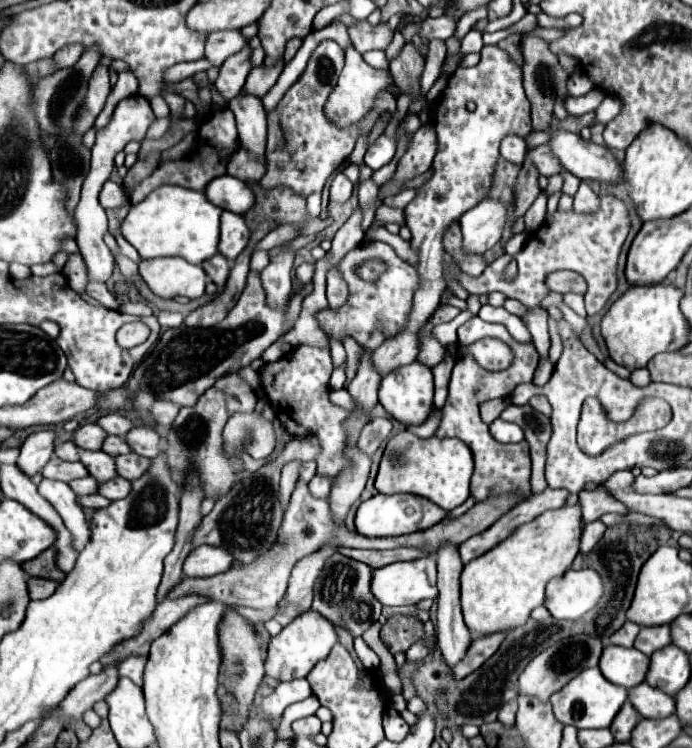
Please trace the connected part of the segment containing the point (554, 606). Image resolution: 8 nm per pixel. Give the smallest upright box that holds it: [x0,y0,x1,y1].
[545,569,603,619]

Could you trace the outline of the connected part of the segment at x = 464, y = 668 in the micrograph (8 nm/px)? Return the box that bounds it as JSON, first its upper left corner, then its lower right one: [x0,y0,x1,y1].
[451,633,505,679]

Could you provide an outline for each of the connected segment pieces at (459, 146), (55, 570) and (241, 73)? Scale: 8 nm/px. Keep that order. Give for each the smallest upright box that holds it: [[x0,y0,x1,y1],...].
[[373,47,533,375],[21,547,65,581],[215,43,253,101]]

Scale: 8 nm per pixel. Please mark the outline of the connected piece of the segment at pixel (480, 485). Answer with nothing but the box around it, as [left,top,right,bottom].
[435,317,539,501]

